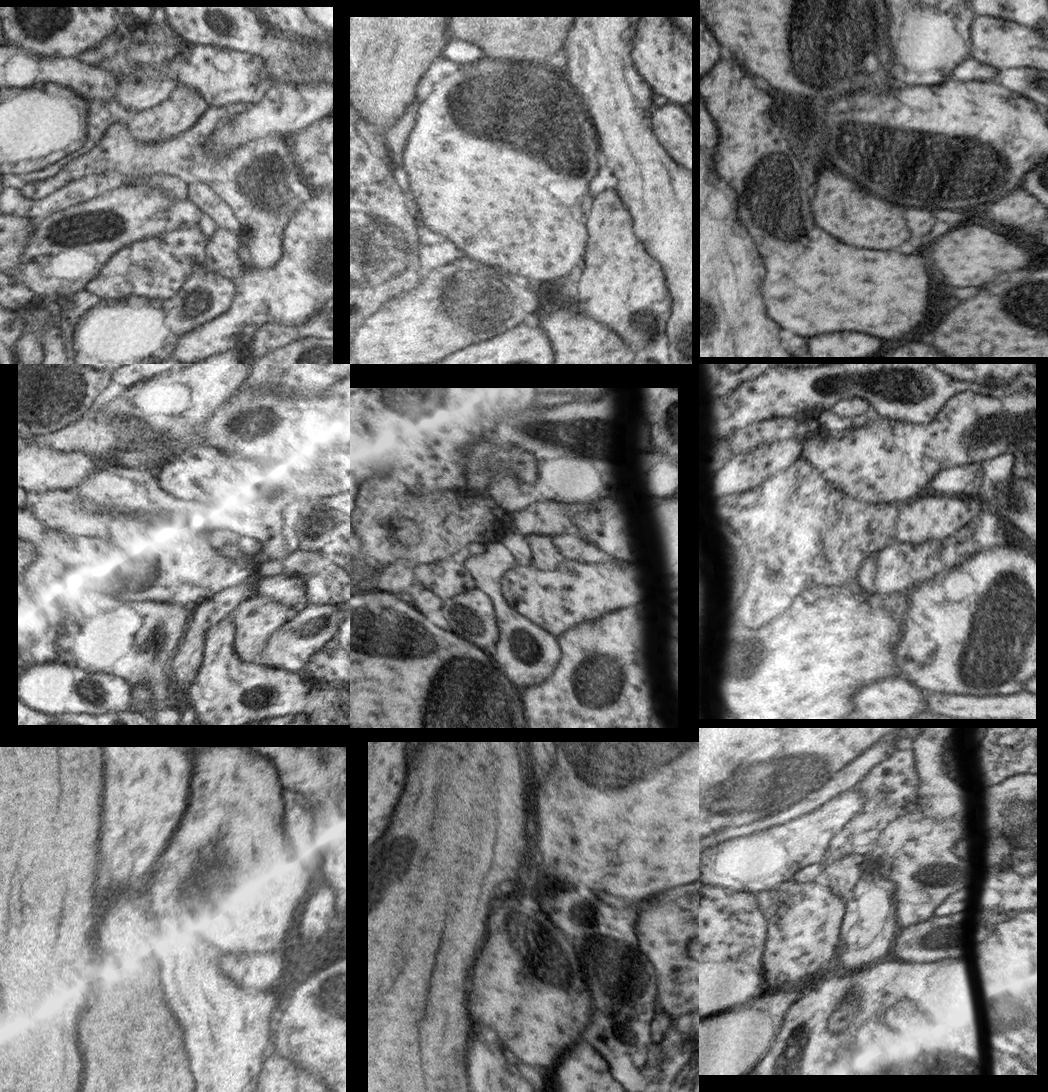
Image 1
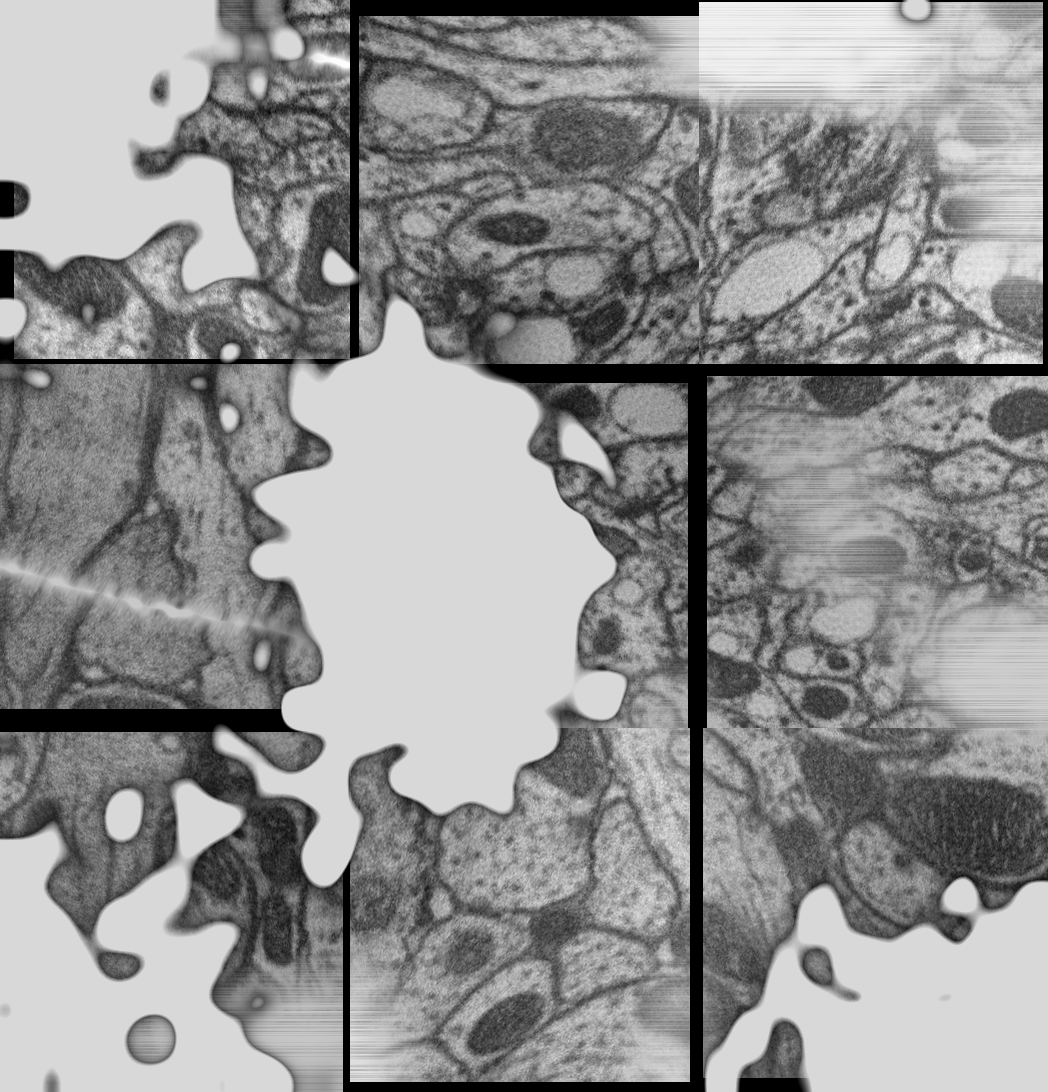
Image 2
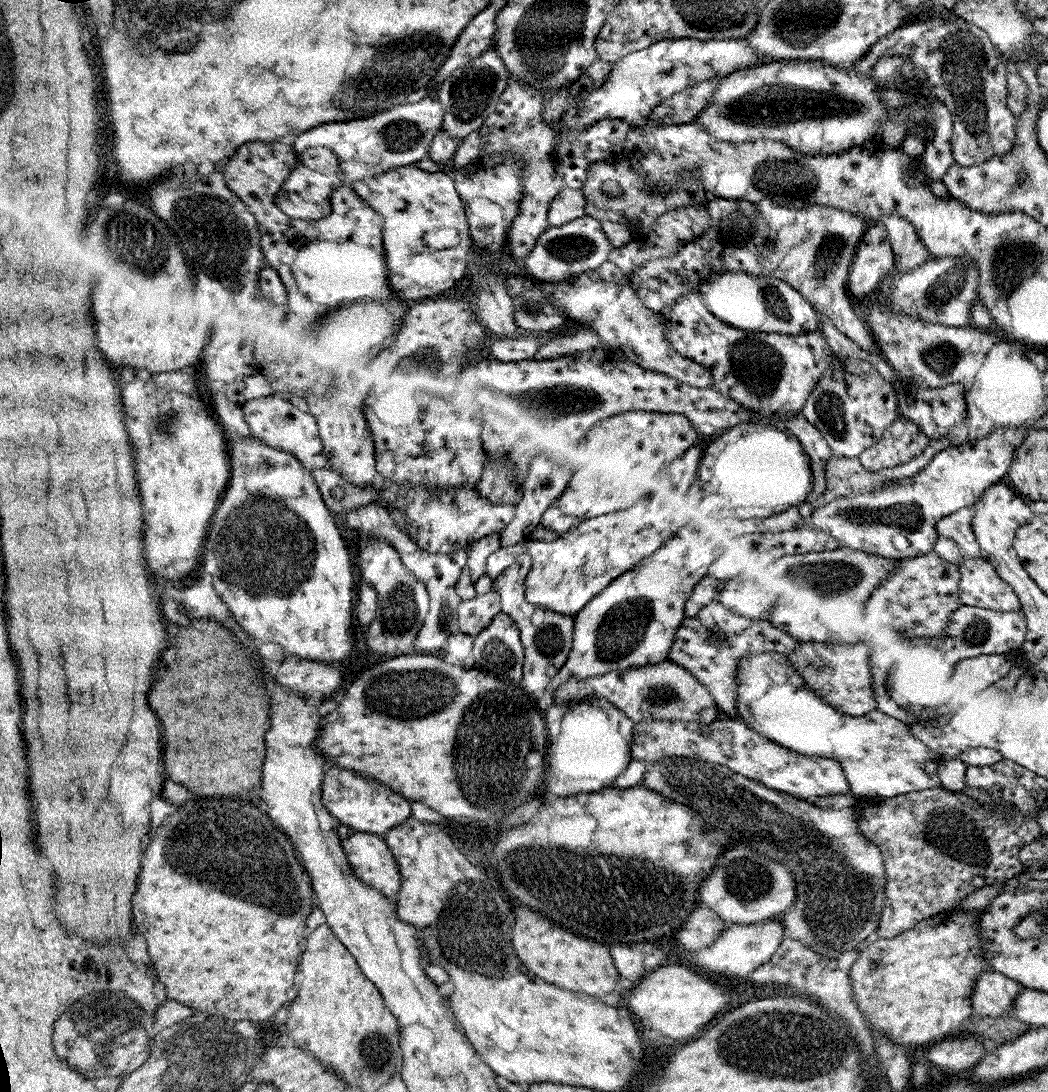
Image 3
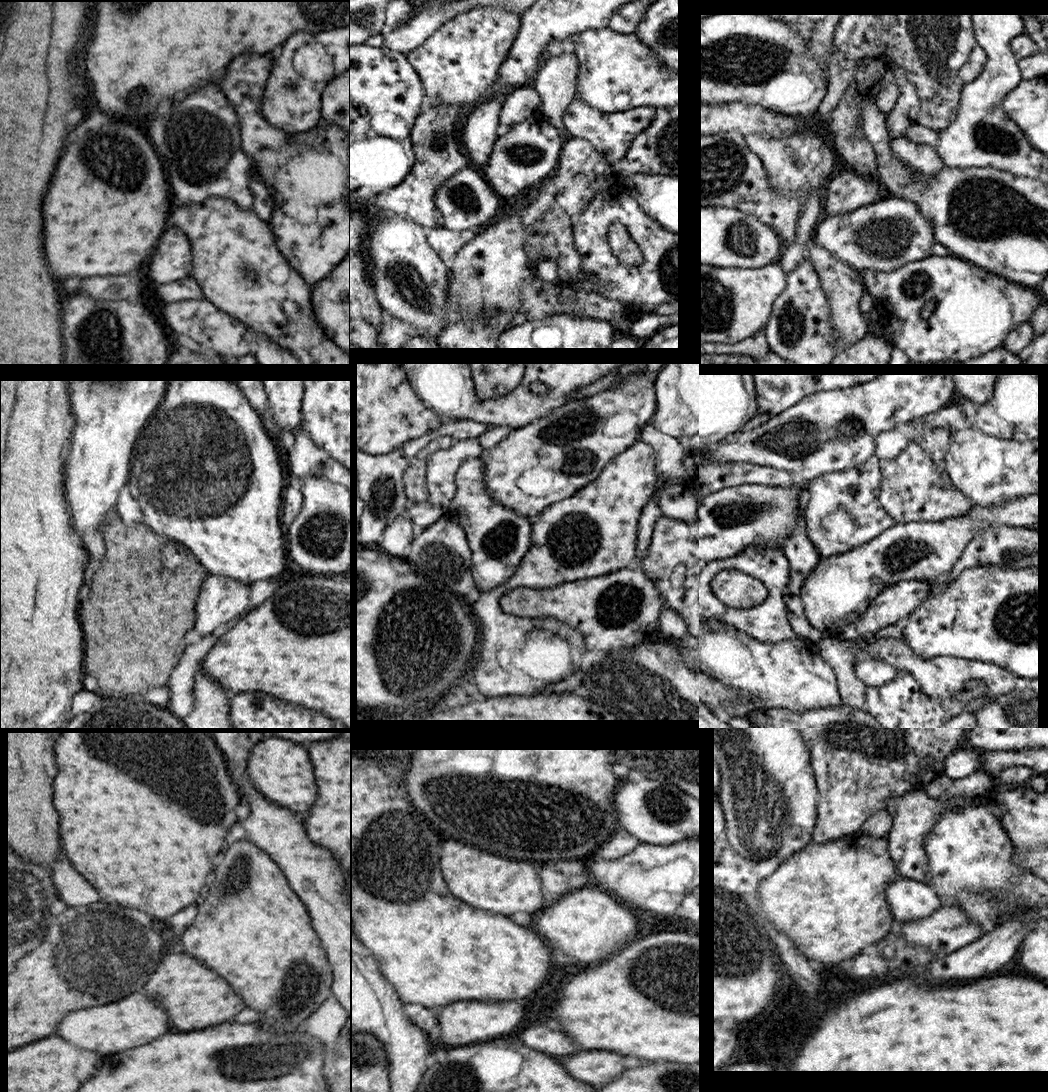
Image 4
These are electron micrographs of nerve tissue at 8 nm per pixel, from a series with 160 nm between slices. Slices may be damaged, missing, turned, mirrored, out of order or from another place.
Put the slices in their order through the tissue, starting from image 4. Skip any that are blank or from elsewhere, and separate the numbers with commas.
4, 3, 1, 2

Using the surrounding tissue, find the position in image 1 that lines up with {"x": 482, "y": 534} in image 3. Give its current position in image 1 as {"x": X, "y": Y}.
{"x": 470, "y": 522}

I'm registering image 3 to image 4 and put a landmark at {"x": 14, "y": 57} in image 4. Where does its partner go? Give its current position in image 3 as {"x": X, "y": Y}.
{"x": 24, "y": 144}

